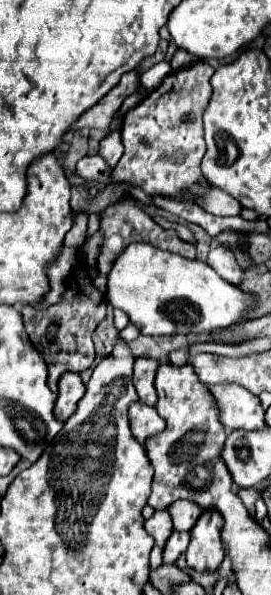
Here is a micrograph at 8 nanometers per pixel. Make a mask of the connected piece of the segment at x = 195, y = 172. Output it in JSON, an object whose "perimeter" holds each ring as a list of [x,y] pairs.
{"perimeter":[[[197,60],[195,64],[181,68],[177,72],[171,72],[165,76],[159,88],[149,92],[133,110],[129,110],[123,116],[121,126],[121,138],[125,146],[125,154],[121,156],[119,164],[113,170],[115,182],[129,182],[147,194],[173,198],[173,200],[201,200],[213,186],[205,182],[205,176],[201,174],[201,160],[205,156],[205,140],[203,140],[203,122],[201,116],[207,108],[207,102],[211,98],[211,76],[215,68],[207,64],[205,60]]]}

